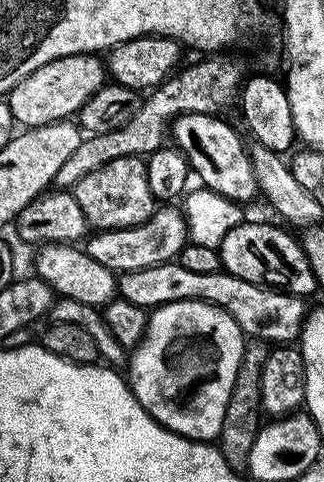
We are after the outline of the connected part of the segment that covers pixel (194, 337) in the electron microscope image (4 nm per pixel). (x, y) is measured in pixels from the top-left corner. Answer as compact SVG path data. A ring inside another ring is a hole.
M204 301L160 305L147 318L143 342L129 357L129 384L157 423L190 441L214 442L223 430L237 371L243 362L245 334L221 307Z

